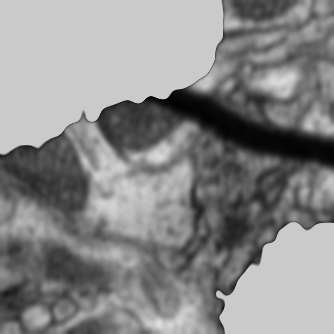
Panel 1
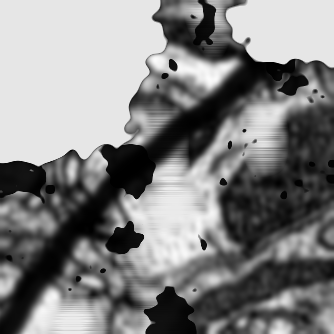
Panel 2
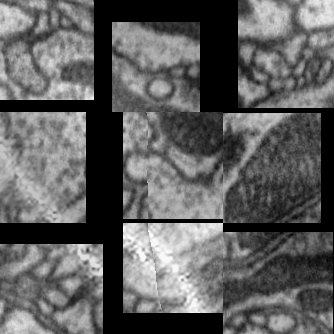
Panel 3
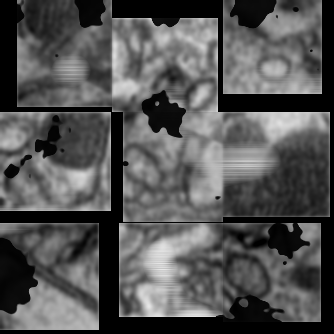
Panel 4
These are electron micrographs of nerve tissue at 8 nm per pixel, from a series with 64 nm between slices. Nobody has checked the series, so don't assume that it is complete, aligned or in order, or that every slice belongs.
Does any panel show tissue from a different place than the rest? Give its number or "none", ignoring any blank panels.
none

